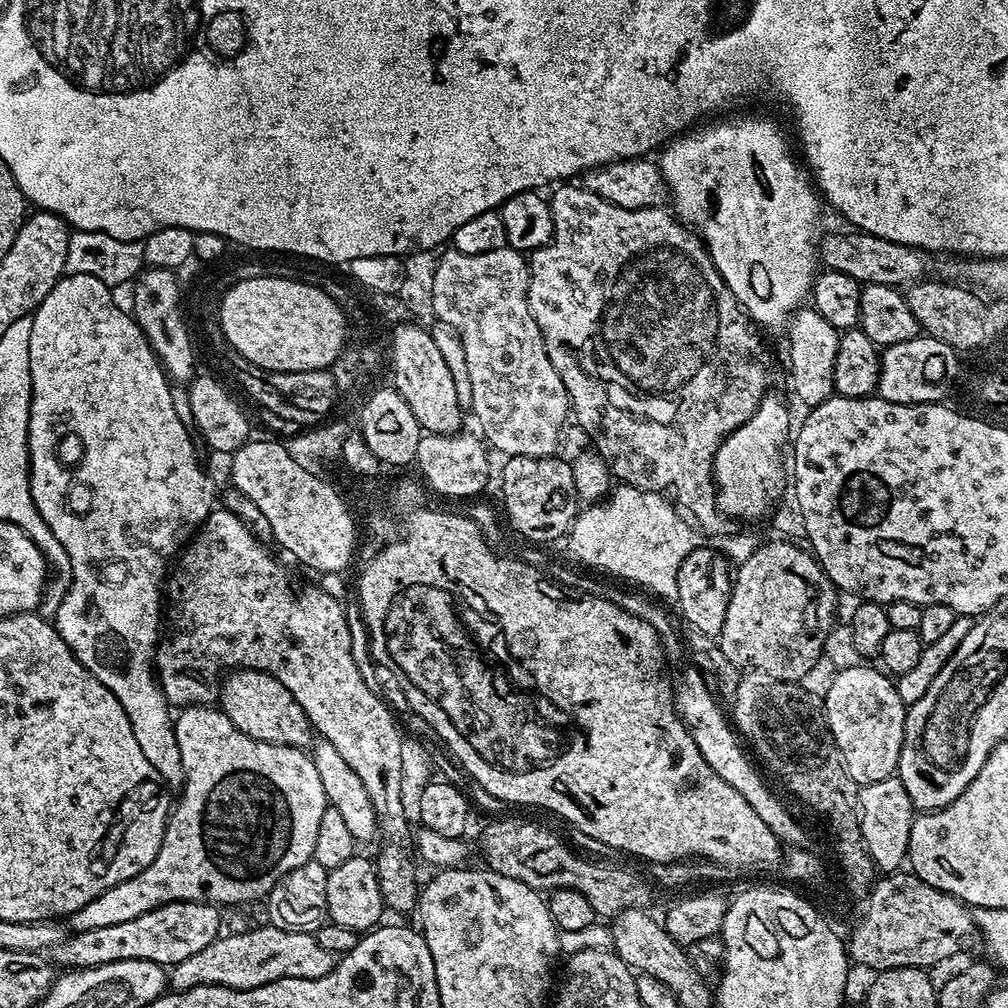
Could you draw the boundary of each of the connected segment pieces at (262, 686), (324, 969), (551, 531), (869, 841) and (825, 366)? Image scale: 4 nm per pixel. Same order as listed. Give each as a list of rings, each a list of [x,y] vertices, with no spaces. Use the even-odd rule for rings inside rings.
[[[253,668],[229,671],[218,688],[218,707],[234,726],[238,726],[238,730],[242,730],[242,734],[250,734],[255,740],[307,749],[314,739],[314,729],[302,706],[298,706],[290,690],[286,690],[278,678],[265,672]]]
[[[252,928],[249,932],[221,935],[206,950],[198,950],[186,962],[171,965],[166,980],[171,991],[185,992],[194,986],[217,984],[227,988],[257,988],[282,978],[322,978],[330,974],[337,957],[324,950],[308,930]]]
[[[559,455],[543,456],[542,458],[526,458],[510,456],[503,461],[504,469],[500,472],[500,488],[504,491],[504,508],[508,511],[508,520],[516,532],[521,532],[528,542],[547,545],[547,540],[556,540],[559,536],[569,535],[572,523],[578,515],[578,501],[574,486],[574,474],[571,463],[560,460]]]
[[[899,775],[887,776],[882,782],[865,784],[860,789],[860,825],[862,838],[868,853],[881,873],[894,873],[907,861],[910,846],[910,826],[914,809],[906,786],[902,786]]]
[[[801,306],[792,313],[787,325],[788,332],[788,376],[792,379],[792,392],[805,404],[805,409],[816,408],[822,402],[826,402],[834,394],[834,358],[838,358],[838,342],[840,332],[822,314],[818,314],[811,306]]]

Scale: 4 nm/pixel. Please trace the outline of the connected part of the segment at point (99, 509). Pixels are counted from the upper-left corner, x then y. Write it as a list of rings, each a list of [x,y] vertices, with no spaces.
[[[67,274],[46,294],[46,298],[36,311],[32,313],[30,326],[30,346],[27,355],[30,358],[30,378],[32,379],[32,401],[30,402],[30,422],[28,423],[28,473],[30,474],[30,494],[34,498],[34,506],[38,514],[50,526],[54,538],[66,550],[70,583],[68,593],[62,598],[54,617],[58,634],[70,646],[74,658],[118,698],[122,710],[126,710],[126,718],[130,718],[130,730],[134,730],[134,739],[146,757],[146,762],[154,766],[157,777],[165,785],[170,783],[172,772],[184,772],[182,766],[182,750],[178,750],[176,737],[176,722],[173,709],[170,707],[164,691],[156,675],[156,645],[162,635],[162,585],[170,572],[170,560],[167,556],[175,557],[196,535],[201,524],[214,510],[218,500],[218,490],[212,485],[210,477],[204,473],[200,460],[196,457],[196,448],[192,445],[193,433],[179,422],[170,400],[170,380],[156,354],[149,346],[144,331],[136,325],[135,319],[127,311],[124,312],[116,305],[112,297],[113,289],[90,274]]]

